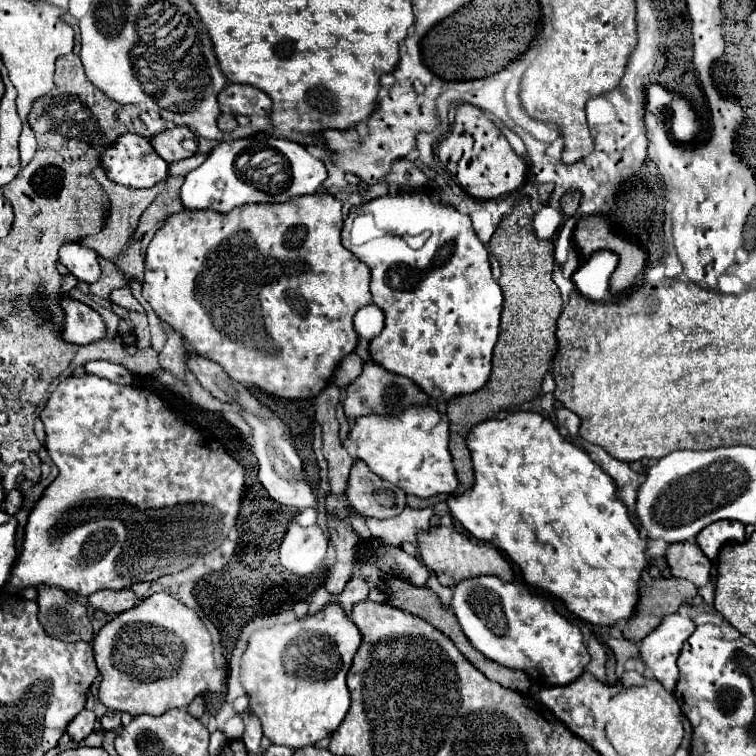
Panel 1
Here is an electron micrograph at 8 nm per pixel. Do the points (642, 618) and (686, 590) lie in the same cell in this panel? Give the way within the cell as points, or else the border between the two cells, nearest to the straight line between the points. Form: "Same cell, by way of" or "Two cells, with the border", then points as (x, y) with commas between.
Same cell, by way of (661, 598)

